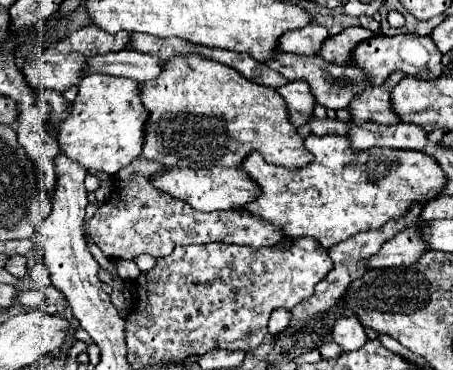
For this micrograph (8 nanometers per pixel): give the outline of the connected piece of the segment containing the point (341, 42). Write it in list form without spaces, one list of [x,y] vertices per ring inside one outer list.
[[[360,26],[354,28],[346,28],[336,36],[326,38],[326,42],[322,42],[322,50],[318,50],[320,58],[326,58],[326,62],[338,62],[338,64],[346,64],[350,60],[350,52],[352,48],[362,42],[376,36],[370,30],[364,30]]]

